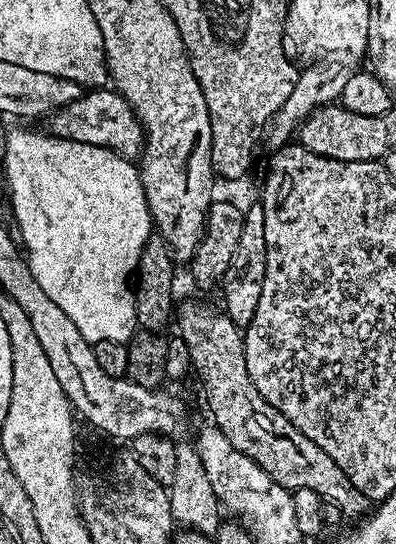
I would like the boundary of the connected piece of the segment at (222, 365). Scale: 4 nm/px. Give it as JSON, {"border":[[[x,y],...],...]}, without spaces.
{"border":[[[189,300],[180,301],[175,308],[176,319],[181,319],[180,331],[186,334],[192,369],[205,384],[212,423],[235,449],[255,461],[279,486],[289,491],[314,490],[322,499],[338,504],[347,520],[359,520],[368,515],[373,501],[361,490],[355,490],[335,460],[259,393],[247,371],[242,331],[224,312],[216,310]]]}

